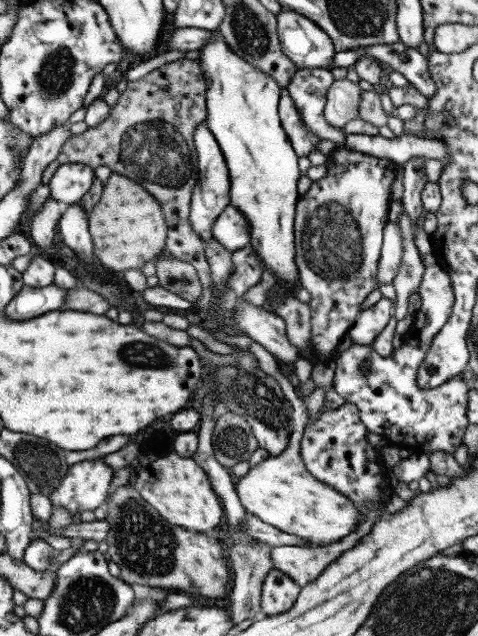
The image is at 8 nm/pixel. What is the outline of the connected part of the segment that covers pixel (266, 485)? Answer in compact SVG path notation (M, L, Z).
M224 331L211 332L211 334L219 342L237 346L243 350L251 350L257 358L260 369L278 382L293 409L292 425L294 430L288 440L288 448L282 454L271 456L256 467L252 467L244 477L235 479L235 491L242 506L246 511L260 518L262 522L271 524L282 532L295 534L306 542L311 542L311 544L329 545L348 536L357 528L359 510L347 496L335 491L334 488L319 481L311 472L308 472L300 457L300 444L305 426L309 421L307 408L302 398L297 397L295 388L290 381L280 372L274 356L247 335L239 333L229 336Z

